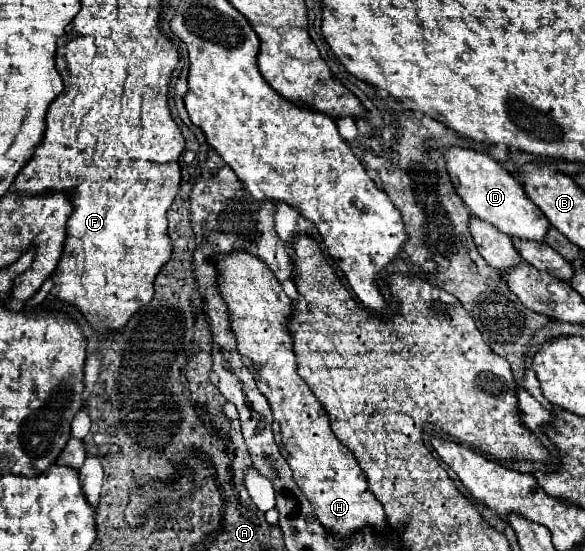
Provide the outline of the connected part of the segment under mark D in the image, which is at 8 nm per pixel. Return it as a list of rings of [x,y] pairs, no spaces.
[[[450,147],[450,149],[446,149],[444,157],[446,157],[448,175],[456,187],[456,193],[462,197],[464,205],[468,207],[468,211],[474,217],[494,225],[498,231],[506,233],[514,241],[526,239],[526,241],[542,243],[546,239],[550,221],[528,199],[522,185],[500,163],[496,163],[486,153],[480,153],[474,149],[464,149],[464,147]]]

